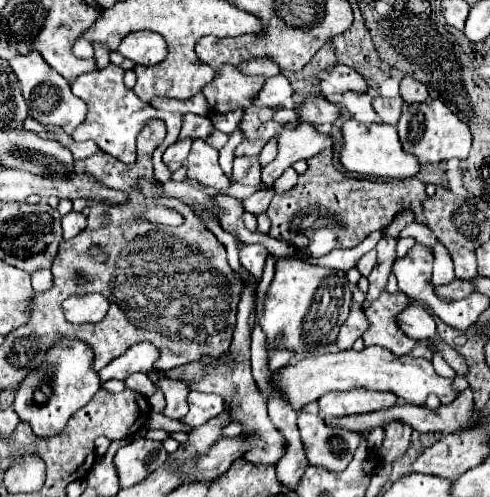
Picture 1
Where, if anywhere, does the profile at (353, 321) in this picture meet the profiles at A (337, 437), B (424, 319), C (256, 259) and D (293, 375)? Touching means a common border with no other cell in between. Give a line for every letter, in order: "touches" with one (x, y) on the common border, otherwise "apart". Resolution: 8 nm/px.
A: apart
B: apart
C: apart
D: touches (340, 350)

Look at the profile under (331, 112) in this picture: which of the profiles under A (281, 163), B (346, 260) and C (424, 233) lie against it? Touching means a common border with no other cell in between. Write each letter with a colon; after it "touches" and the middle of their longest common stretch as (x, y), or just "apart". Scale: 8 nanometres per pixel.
A: touches (307, 122)
B: apart
C: apart

